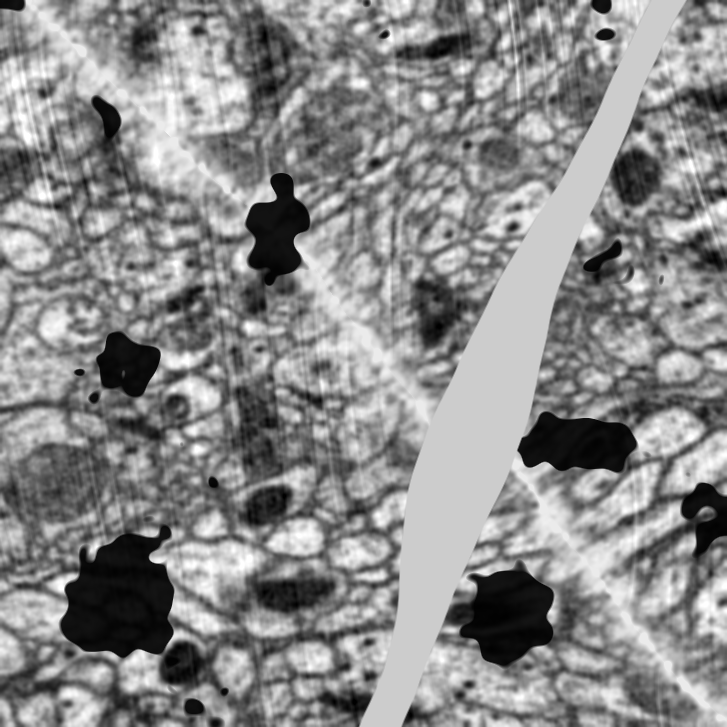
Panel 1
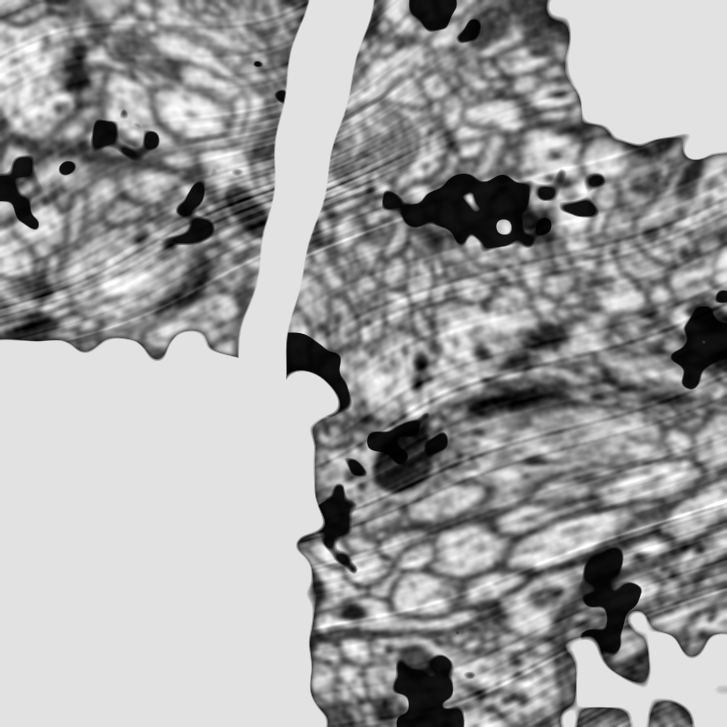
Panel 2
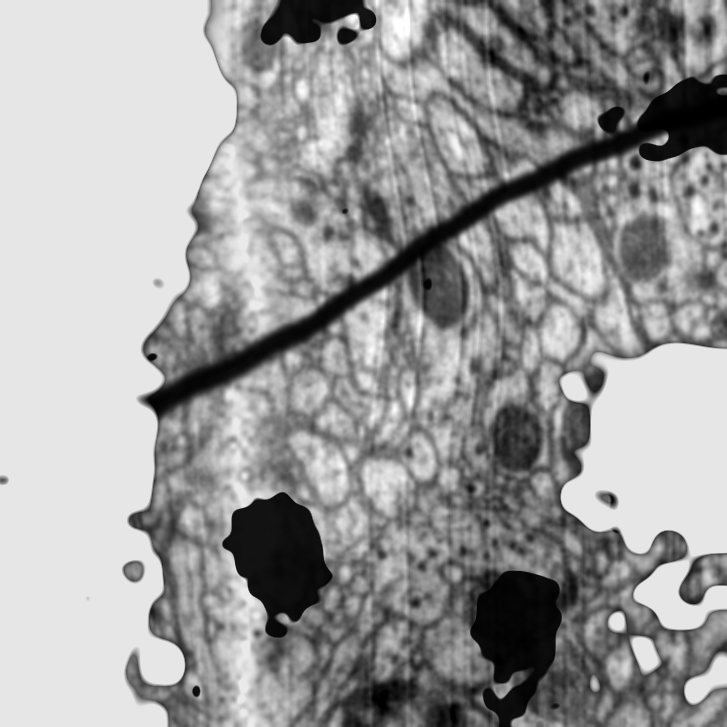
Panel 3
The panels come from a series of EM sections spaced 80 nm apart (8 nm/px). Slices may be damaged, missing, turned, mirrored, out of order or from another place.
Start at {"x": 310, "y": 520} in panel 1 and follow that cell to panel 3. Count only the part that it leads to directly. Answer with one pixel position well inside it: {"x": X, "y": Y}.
{"x": 548, "y": 378}

